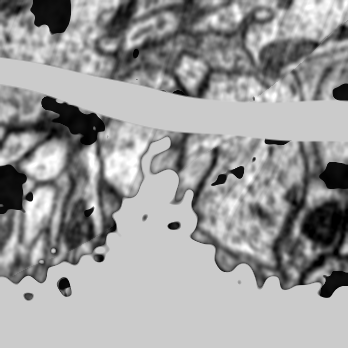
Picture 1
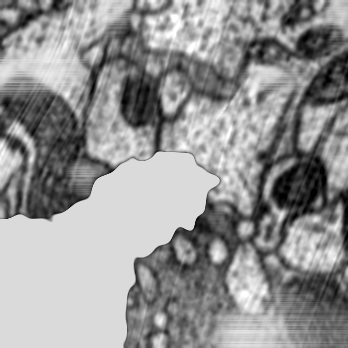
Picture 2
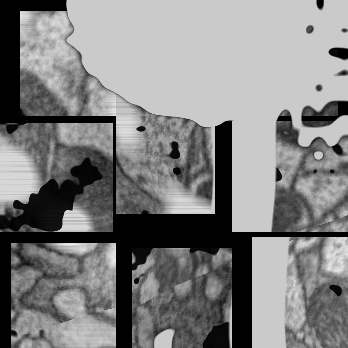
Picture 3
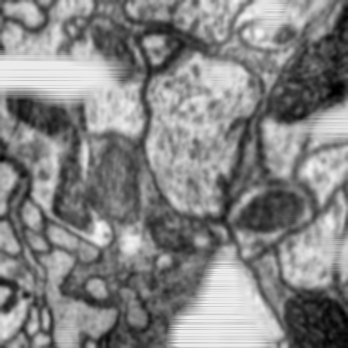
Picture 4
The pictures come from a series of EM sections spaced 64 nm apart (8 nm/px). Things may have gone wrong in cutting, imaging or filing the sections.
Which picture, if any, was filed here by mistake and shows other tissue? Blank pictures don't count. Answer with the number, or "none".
none

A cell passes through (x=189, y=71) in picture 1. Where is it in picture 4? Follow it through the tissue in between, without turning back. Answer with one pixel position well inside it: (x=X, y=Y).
(x=159, y=48)

